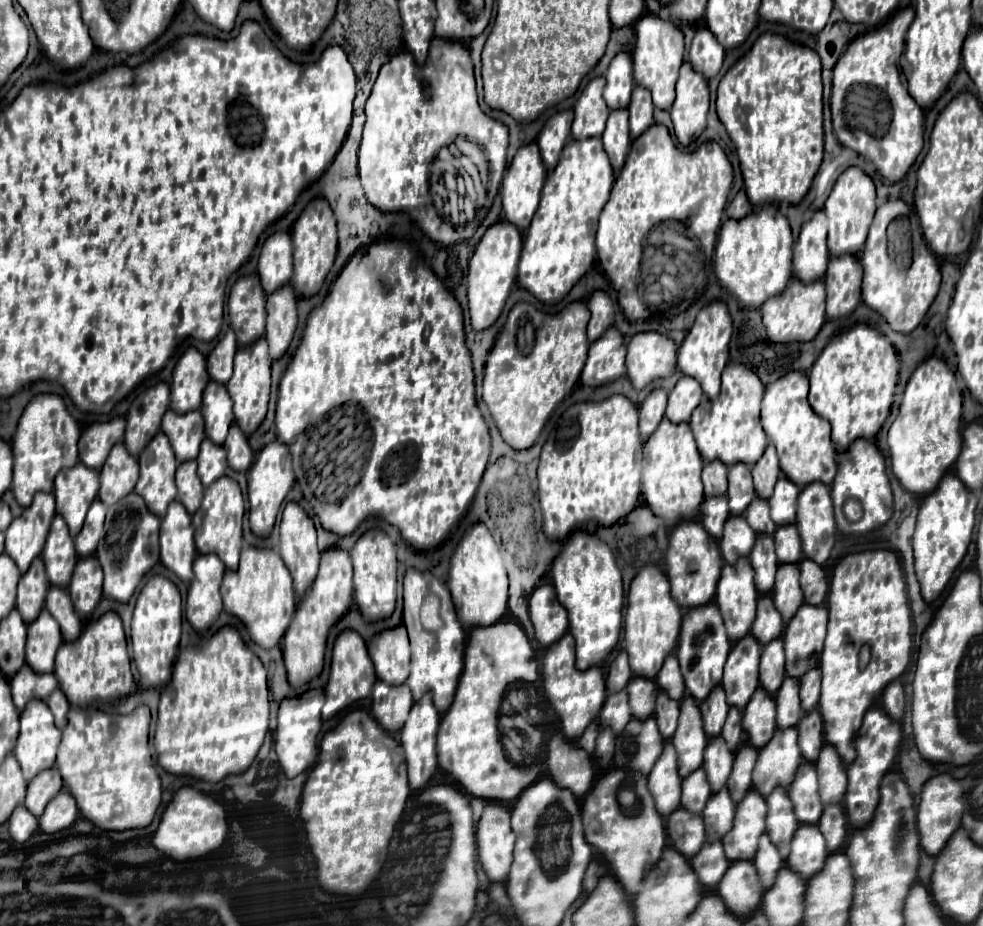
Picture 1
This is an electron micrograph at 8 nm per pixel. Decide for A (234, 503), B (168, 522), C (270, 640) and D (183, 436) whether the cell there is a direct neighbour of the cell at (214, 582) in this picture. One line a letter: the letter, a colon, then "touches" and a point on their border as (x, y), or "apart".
A: touches (217, 556)
B: touches (192, 568)
C: touches (219, 589)
D: apart

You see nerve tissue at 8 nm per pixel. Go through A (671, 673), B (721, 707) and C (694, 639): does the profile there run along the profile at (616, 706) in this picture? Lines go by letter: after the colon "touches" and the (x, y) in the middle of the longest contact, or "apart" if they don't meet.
A: apart
B: apart
C: apart

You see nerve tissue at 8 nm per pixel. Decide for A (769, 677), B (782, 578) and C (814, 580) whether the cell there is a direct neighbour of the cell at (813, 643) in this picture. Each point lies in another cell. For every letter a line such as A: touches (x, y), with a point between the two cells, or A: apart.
A: touches (784, 655)
B: touches (795, 612)
C: touches (814, 604)

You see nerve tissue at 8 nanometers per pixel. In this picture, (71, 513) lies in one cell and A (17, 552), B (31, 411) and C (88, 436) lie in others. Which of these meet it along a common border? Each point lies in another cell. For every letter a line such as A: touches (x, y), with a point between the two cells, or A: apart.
A: touches (54, 502)
B: touches (59, 471)
C: touches (88, 466)

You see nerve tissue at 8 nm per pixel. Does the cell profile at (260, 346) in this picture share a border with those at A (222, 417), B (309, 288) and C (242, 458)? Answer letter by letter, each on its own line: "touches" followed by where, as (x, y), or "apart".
A: touches (232, 402)
B: apart
C: touches (240, 428)

